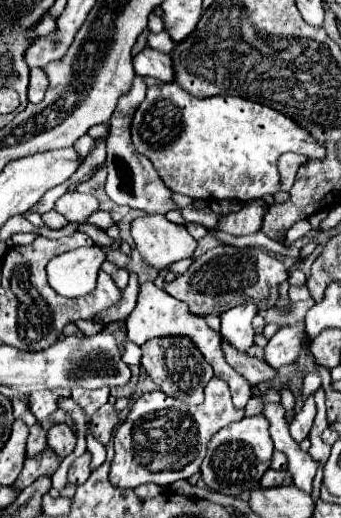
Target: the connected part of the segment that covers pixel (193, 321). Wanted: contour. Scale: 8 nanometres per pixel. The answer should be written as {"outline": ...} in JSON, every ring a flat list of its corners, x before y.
{"outline":[[146,282,140,286,140,294,138,294,138,302,136,308,130,312,128,320,126,320,126,328,128,328,128,338,142,346,144,342,152,340,152,338,164,338,164,336,184,336,190,342,194,342,194,346,202,352,202,356,206,358,206,362,214,368,214,376,222,378,228,382,230,392,232,392,232,400,236,408,244,408,248,398,250,398,250,384,244,376,240,376,226,360,224,360,224,352,220,348,220,334,214,332,204,318,198,318,194,314,188,312,188,306,176,298,170,298,170,294,166,294,162,288,156,288,152,282]]}

